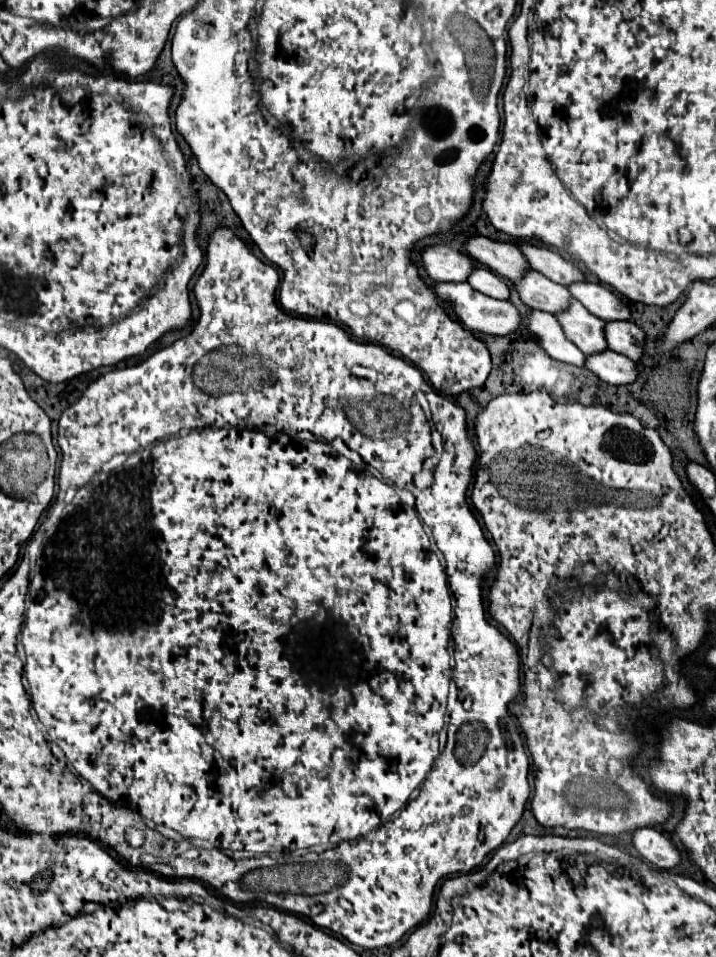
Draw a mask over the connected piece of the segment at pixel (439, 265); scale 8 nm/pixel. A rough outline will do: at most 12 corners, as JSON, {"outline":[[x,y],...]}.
{"outline":[[427,248],[423,266],[435,282],[467,282],[475,270],[461,250]]}

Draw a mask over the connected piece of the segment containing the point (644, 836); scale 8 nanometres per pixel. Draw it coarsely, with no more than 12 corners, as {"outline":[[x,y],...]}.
{"outline":[[655,828],[633,832],[633,844],[661,870],[681,864],[681,852]]}

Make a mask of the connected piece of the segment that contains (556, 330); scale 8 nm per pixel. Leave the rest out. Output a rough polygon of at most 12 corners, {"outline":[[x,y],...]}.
{"outline":[[531,310],[529,334],[551,358],[573,366],[585,354],[555,316]]}

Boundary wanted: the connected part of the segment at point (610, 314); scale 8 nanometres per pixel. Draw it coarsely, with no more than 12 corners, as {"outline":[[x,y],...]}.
{"outline":[[577,282],[569,292],[605,322],[631,320],[611,290]]}

